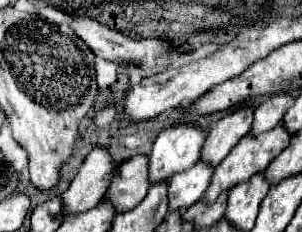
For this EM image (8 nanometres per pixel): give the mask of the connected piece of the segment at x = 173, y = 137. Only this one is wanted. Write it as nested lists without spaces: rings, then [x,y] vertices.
[[[178,123],[164,129],[148,155],[148,181],[150,185],[166,183],[172,175],[182,173],[196,165],[204,145],[204,131],[198,123]]]

